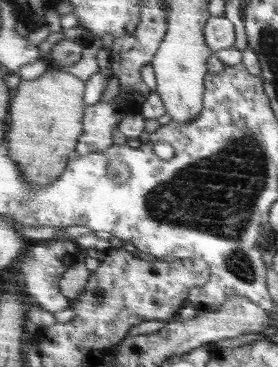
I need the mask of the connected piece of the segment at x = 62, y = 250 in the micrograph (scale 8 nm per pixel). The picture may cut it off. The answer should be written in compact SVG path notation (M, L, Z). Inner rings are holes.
M53 239L46 242L34 243L29 249L25 262L19 262L23 278L33 302L54 313L71 308L71 299L63 294L61 281L64 274L79 261L82 249L75 241L69 239Z

